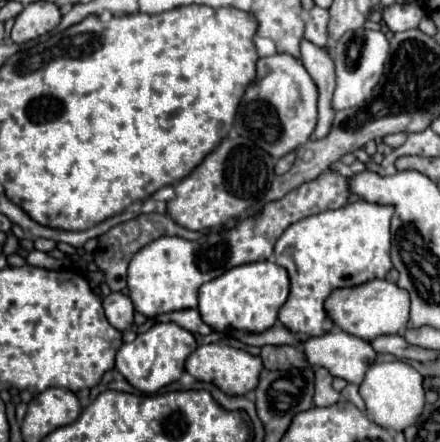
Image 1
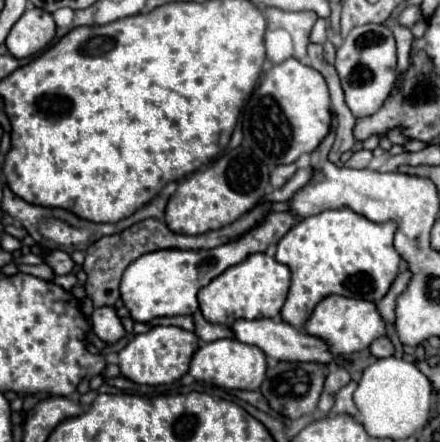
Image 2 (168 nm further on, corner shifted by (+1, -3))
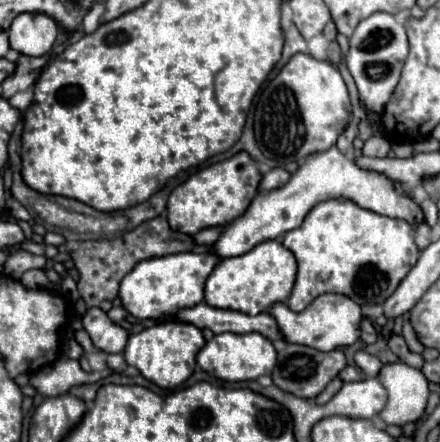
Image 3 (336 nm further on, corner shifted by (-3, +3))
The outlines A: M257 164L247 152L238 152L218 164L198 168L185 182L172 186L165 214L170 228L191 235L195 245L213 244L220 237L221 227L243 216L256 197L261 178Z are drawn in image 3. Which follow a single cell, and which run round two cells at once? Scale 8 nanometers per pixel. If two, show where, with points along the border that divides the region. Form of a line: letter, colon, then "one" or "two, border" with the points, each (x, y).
A: two, border (220, 227), (205, 227), (191, 235)

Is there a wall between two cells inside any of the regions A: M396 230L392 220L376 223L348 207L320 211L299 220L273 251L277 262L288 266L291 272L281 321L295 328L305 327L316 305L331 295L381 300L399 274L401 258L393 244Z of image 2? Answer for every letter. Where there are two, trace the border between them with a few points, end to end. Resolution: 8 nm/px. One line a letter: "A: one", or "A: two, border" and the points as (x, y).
A: one

